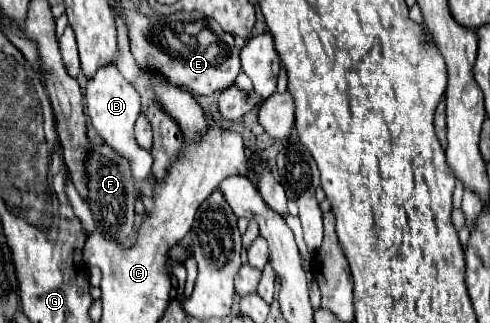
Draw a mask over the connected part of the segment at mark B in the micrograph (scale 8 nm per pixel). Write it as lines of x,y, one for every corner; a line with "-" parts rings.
114,63
100,67
92,79
88,79
86,89
84,89
84,97
86,97
86,107
88,107
88,115
90,121
96,129
96,133
110,145
114,147
120,155
124,155
130,161
132,167
132,175
136,179
136,187
140,193
140,181
146,179
150,175
152,169
152,155
144,149
140,149
134,141
134,123
140,115
140,95
138,91
122,77
122,73
118,71
118,67

